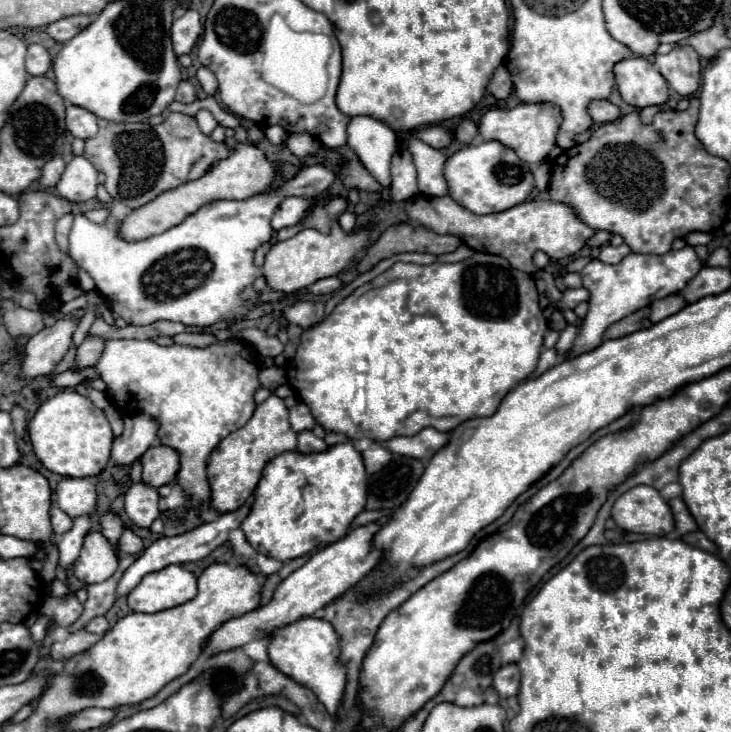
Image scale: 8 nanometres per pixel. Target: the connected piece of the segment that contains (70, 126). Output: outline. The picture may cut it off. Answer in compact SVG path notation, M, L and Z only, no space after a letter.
M66 107L66 129L78 139L90 139L98 131L98 119L82 107Z

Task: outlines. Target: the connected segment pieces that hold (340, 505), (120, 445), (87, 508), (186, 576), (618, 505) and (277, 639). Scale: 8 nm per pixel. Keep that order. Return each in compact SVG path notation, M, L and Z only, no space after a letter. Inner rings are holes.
M340 443L324 453L310 453L310 455L302 455L296 451L282 453L266 465L254 493L252 511L242 521L242 531L258 553L274 557L284 563L296 557L304 557L312 553L316 547L324 547L346 537L354 517L364 511L364 503L366 503L366 469L362 455L352 445Z
M144 413L124 417L124 433L114 439L110 463L116 467L132 465L150 445L156 443L156 431L158 423Z
M62 479L56 487L56 503L70 517L94 515L98 507L96 487L90 479Z
M168 565L162 571L148 573L128 595L128 605L138 613L158 613L192 601L198 593L194 573L182 565Z
M648 485L622 493L612 505L612 519L620 529L644 535L666 535L674 529L670 505Z
M302 617L296 623L272 631L268 643L270 663L284 675L292 677L294 681L310 687L324 703L324 707L330 711L330 715L336 713L346 685L346 667L334 655L336 649L338 649L338 637L334 627L328 621L316 617Z

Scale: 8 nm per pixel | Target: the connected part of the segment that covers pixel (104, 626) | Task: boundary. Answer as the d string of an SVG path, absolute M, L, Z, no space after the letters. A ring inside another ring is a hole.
M96 617L96 619L92 619L92 621L86 625L86 631L104 635L104 633L108 631L108 619L106 619L106 617Z

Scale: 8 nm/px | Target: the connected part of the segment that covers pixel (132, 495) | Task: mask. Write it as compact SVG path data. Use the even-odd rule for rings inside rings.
M136 483L128 489L124 495L124 509L134 529L150 529L154 519L160 517L158 499L158 491L144 483Z

